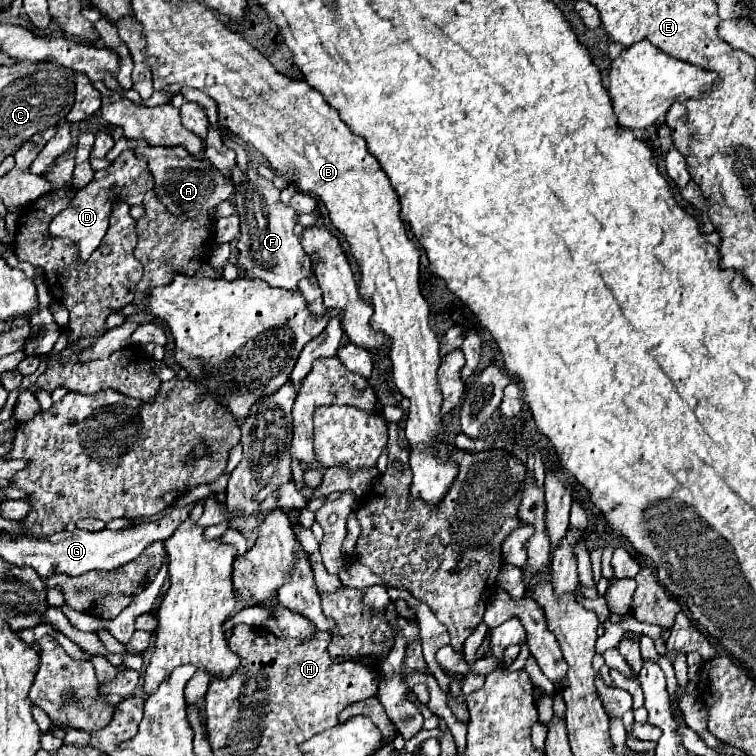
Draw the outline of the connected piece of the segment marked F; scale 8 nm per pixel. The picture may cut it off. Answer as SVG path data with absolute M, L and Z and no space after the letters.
M234 167L232 183L234 183L234 205L236 205L236 213L240 217L240 241L236 241L238 243L236 245L238 269L248 279L262 279L270 287L286 287L288 291L298 291L298 281L302 277L308 277L308 273L314 273L314 269L318 265L318 257L314 253L304 255L300 237L294 235L294 227L298 225L296 211L292 207L284 205L280 201L280 189L276 189L272 185L272 181L266 181L264 177L260 177L258 171L252 167L246 173L242 173L238 167Z

